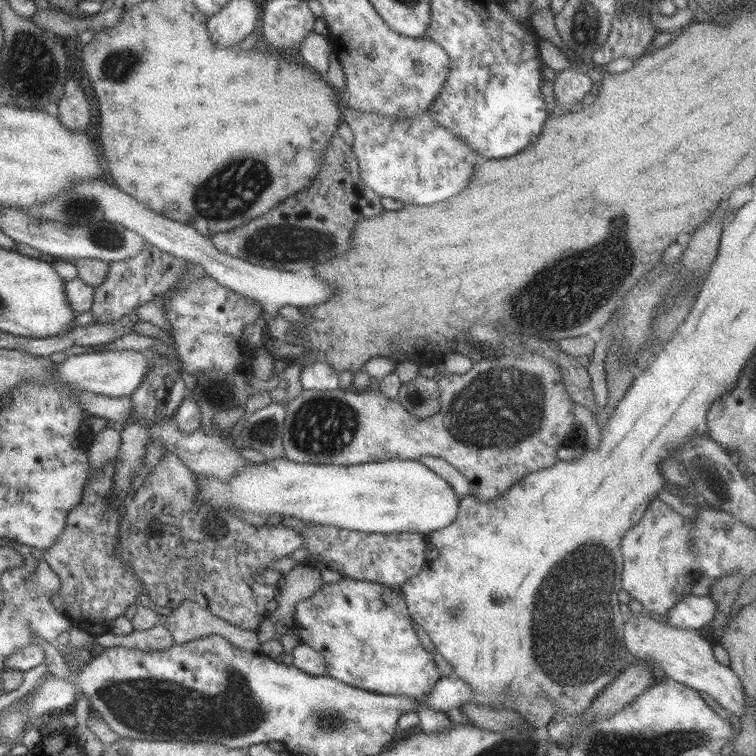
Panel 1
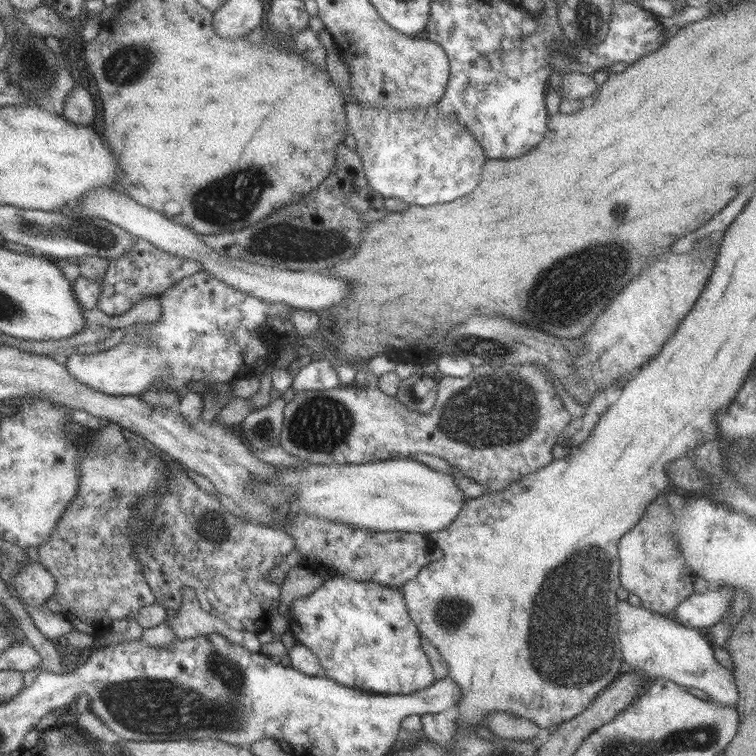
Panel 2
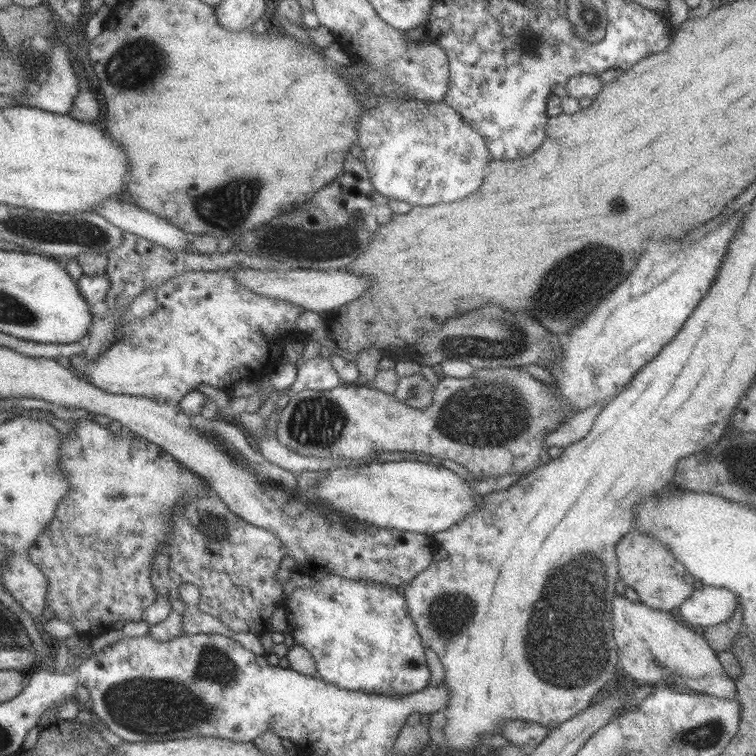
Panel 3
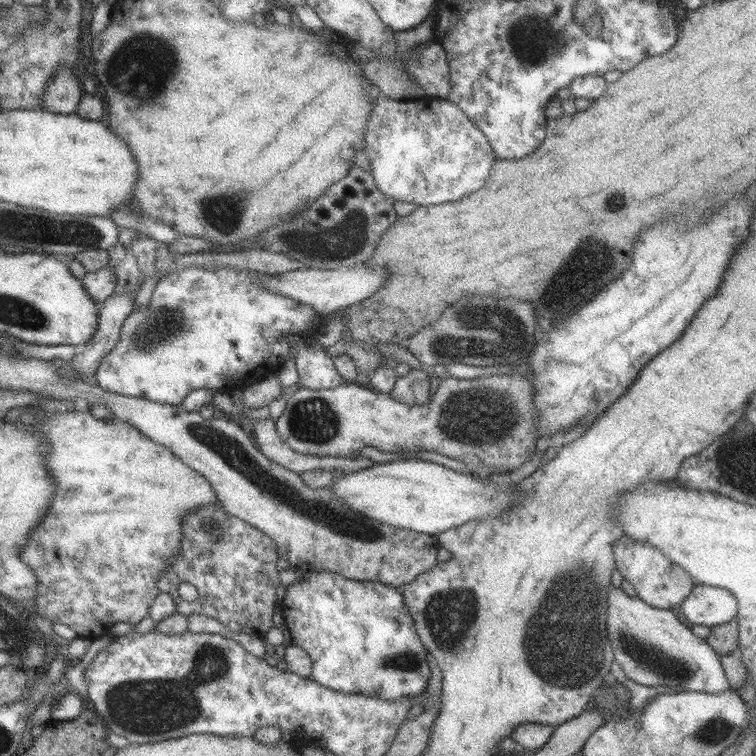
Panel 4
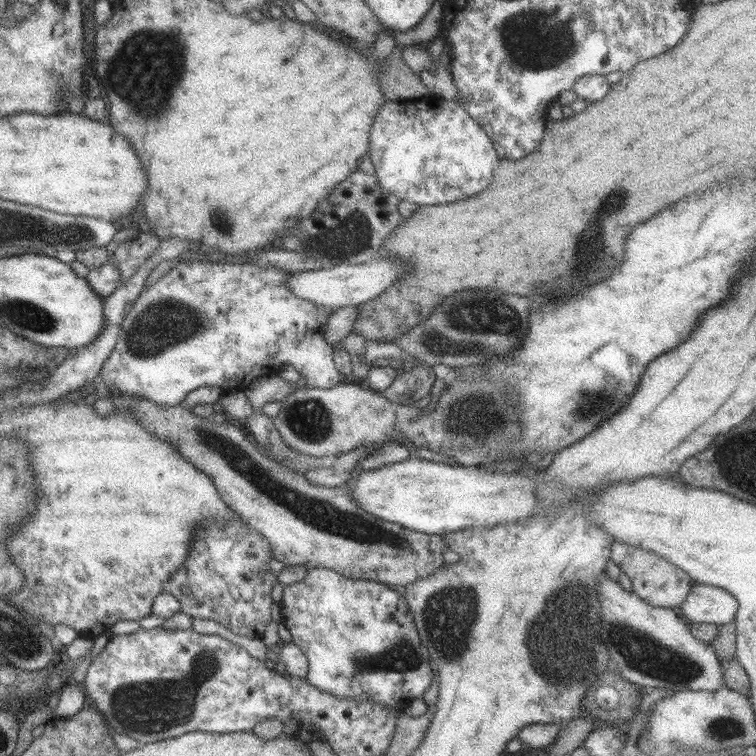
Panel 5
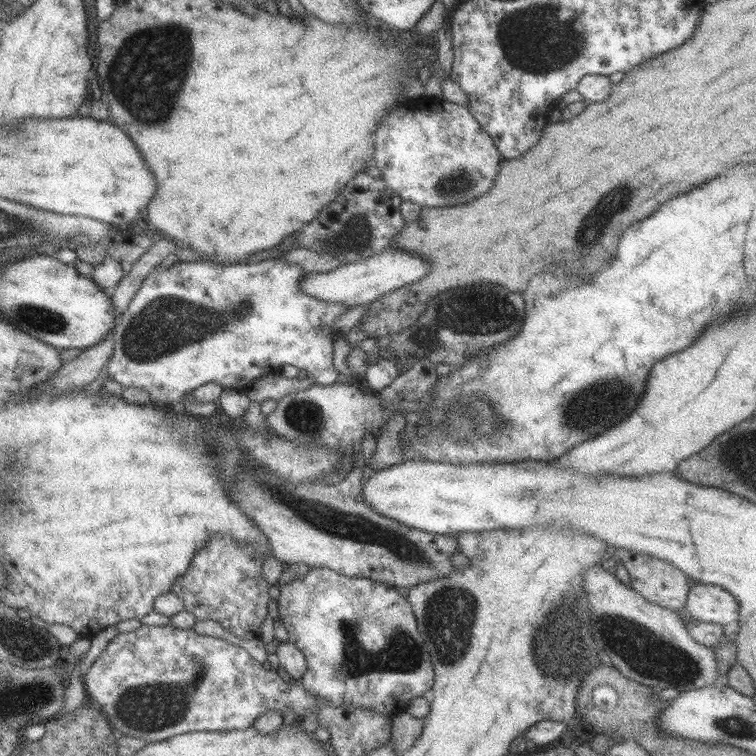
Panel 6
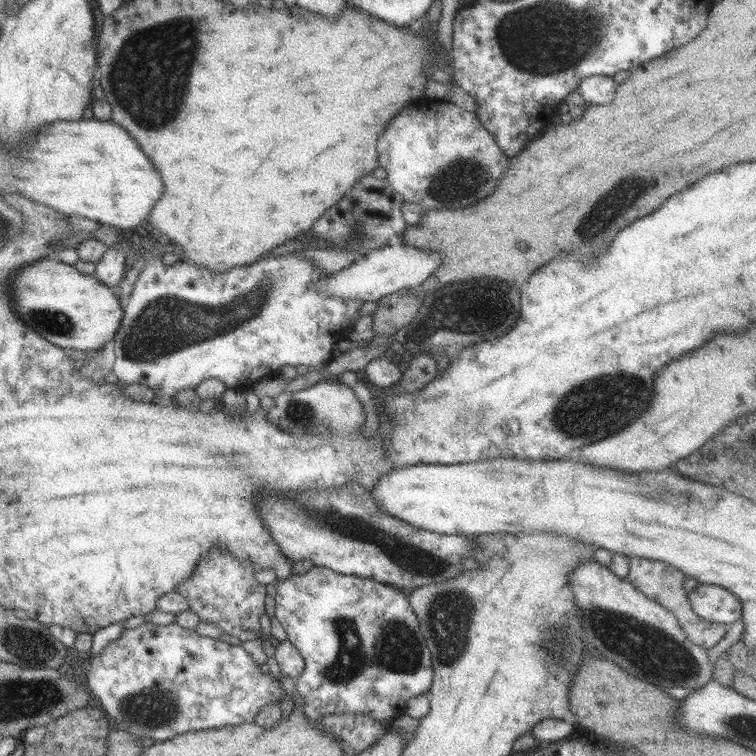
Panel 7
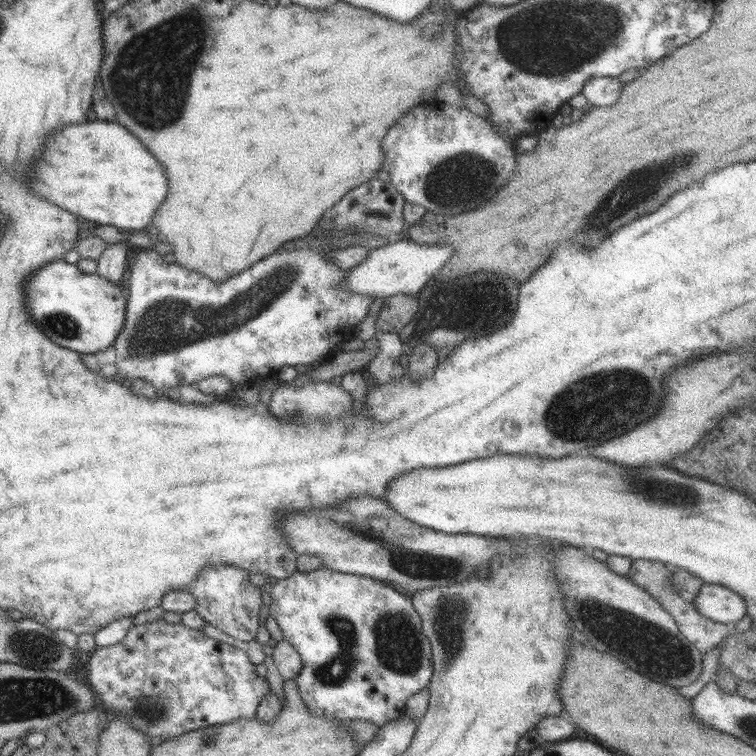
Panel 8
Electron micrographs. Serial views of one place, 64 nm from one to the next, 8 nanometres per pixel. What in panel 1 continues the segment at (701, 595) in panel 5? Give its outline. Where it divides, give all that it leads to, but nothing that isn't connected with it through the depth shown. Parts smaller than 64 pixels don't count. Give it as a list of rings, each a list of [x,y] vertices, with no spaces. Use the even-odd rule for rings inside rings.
[[[709,594],[704,596],[687,595],[665,612],[666,624],[677,629],[701,629],[709,625],[713,614],[717,612],[717,603]]]

